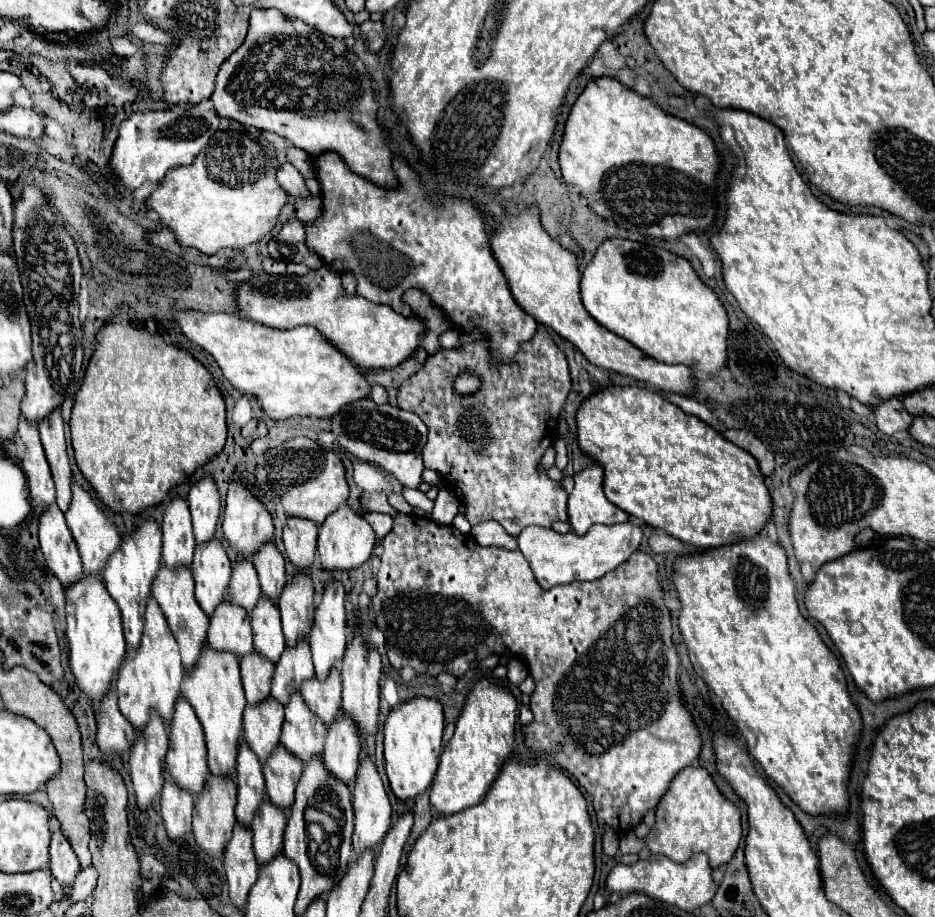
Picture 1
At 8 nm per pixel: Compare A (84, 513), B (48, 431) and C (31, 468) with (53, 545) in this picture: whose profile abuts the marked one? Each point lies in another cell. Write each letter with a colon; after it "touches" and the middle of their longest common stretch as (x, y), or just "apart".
A: touches (74, 543)
B: touches (59, 508)
C: touches (48, 506)

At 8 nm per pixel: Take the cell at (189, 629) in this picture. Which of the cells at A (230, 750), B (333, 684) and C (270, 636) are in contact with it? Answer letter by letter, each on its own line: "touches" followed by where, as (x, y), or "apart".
A: touches (198, 661)
B: apart
C: apart

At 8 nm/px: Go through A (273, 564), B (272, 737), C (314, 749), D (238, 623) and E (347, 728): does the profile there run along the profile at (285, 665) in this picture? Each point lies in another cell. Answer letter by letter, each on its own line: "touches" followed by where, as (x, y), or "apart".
A: apart
B: touches (277, 701)
C: touches (290, 698)
D: apart
E: apart

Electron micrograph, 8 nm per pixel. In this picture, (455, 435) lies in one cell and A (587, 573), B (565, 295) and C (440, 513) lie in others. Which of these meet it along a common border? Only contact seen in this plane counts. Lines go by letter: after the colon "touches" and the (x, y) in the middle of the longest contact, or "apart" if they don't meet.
A: touches (532, 525)
B: touches (543, 326)
C: touches (453, 492)

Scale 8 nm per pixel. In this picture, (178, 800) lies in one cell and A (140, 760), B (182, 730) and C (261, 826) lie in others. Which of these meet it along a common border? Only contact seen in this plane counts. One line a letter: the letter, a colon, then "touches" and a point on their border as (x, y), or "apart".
A: touches (162, 790)
B: touches (179, 787)
C: apart

